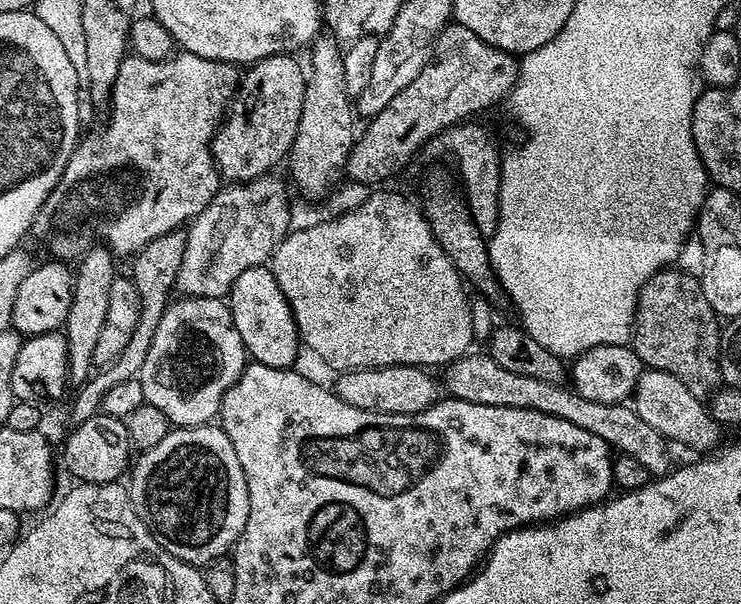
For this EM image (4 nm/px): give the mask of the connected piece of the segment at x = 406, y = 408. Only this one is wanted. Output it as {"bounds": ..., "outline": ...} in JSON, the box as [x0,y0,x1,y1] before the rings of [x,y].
{"bounds":[334,364,442,414],"outline":[[[395,364],[385,368],[354,368],[344,370],[334,385],[338,399],[363,412],[378,414],[418,414],[441,399],[442,388],[431,371],[414,364]]]}

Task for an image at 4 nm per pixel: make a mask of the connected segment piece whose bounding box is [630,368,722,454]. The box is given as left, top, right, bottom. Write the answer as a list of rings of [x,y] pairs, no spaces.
[[[652,368],[641,371],[636,391],[630,397],[630,404],[638,417],[652,426],[668,442],[677,440],[678,443],[700,452],[696,454],[708,454],[717,447],[715,444],[720,440],[722,425],[708,413],[705,401],[695,397],[671,374]]]

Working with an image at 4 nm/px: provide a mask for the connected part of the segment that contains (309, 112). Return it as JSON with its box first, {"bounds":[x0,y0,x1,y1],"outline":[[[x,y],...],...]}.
{"bounds":[286,34,354,200],"outline":[[[321,34],[312,41],[312,72],[307,73],[302,98],[302,118],[298,122],[298,134],[292,143],[292,151],[286,157],[291,183],[308,200],[324,196],[332,183],[345,171],[348,155],[354,143],[352,116],[354,100],[344,89],[342,82],[342,48],[332,34]]]}

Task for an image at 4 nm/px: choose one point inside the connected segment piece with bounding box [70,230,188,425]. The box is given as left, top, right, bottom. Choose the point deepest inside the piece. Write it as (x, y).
(155, 269)

